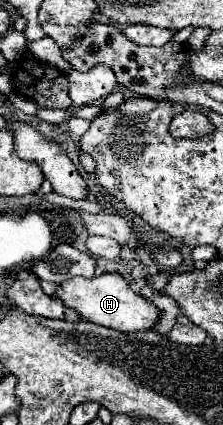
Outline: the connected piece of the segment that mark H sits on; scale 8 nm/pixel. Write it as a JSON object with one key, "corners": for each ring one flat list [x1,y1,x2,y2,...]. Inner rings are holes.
{"corners":[[101,274,95,278,69,278,63,284,57,286,53,298,61,300,67,308,73,308,81,320,87,322,95,322,99,326,105,328,113,328,119,332,139,332,139,330,151,330,155,326,155,322,159,320,159,312,157,308,141,298,139,294,135,294,129,286,129,282,119,276,119,274]]}

